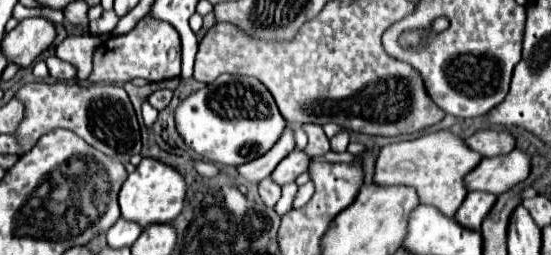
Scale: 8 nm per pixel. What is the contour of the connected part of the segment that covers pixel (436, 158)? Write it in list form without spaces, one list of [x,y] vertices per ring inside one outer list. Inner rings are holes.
[[[438,130],[432,134],[424,134],[416,140],[382,146],[376,160],[374,182],[382,186],[392,184],[414,186],[418,190],[420,204],[436,206],[438,210],[442,210],[442,214],[454,216],[468,194],[464,178],[470,170],[474,170],[480,164],[480,160],[482,156],[476,150],[468,148],[458,134],[454,134],[452,130]]]

